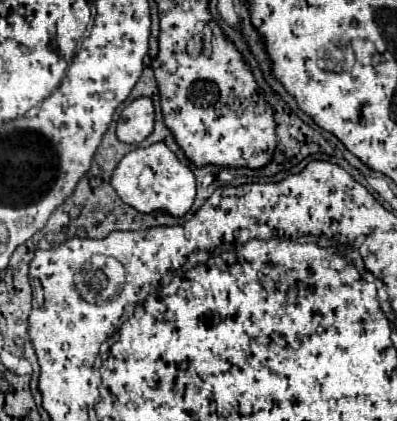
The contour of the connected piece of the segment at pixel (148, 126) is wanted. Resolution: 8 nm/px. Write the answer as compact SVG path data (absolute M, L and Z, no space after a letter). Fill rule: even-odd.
M140 97L132 101L122 111L122 121L118 121L116 135L122 143L142 143L154 129L154 105L150 97Z

